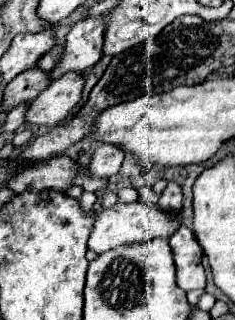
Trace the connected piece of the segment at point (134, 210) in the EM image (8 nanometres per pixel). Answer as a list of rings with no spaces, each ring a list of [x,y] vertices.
[[[140,201],[134,203],[118,203],[110,209],[102,209],[94,221],[94,229],[88,239],[88,249],[100,253],[106,253],[110,249],[116,249],[120,245],[132,245],[132,243],[142,243],[154,237],[166,237],[170,239],[174,235],[174,229],[180,229],[182,217],[174,211],[162,209],[158,205],[146,205]]]

